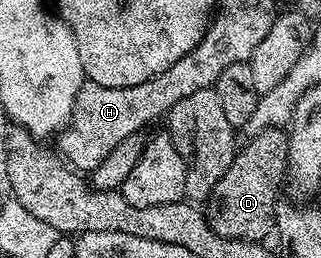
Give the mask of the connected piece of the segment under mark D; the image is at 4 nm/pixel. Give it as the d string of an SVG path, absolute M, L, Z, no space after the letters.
M268 128L262 132L256 132L254 136L248 137L244 141L243 147L233 155L231 166L227 166L227 174L223 174L223 178L215 186L212 196L207 201L207 215L209 217L209 225L215 230L215 234L219 234L223 238L231 238L232 240L256 240L258 242L264 241L265 235L274 231L277 222L277 205L279 197L277 195L281 192L281 184L283 188L283 181L287 176L287 169L289 167L289 137L285 128Z

